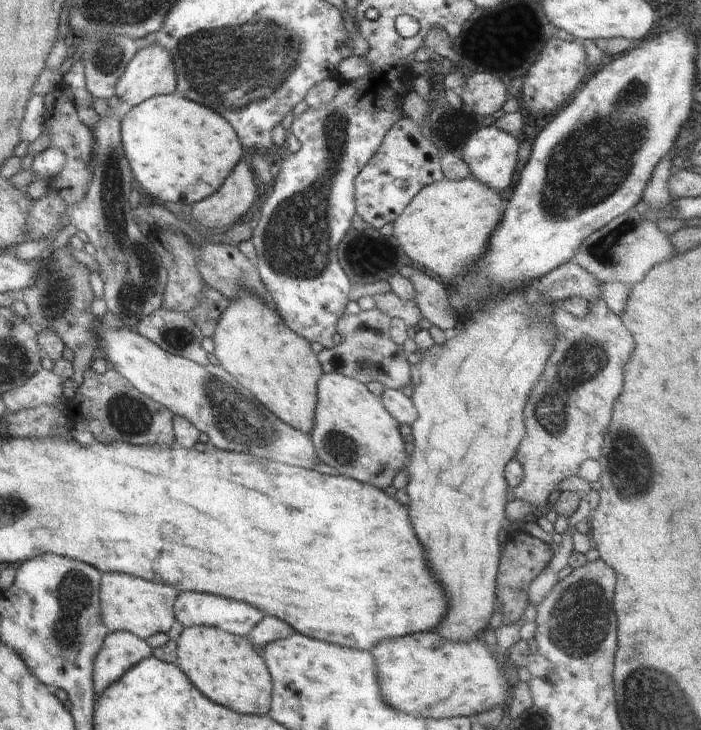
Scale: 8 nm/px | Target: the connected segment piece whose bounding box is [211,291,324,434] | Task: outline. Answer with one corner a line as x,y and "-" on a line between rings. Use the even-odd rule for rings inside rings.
238,291
235,297
228,300
211,338
215,344
213,354
224,370
230,372
244,388
248,388
255,398
278,418
309,434
313,427
317,405
317,382
324,373
317,354
310,347
310,341
292,332
286,326
284,319
252,291

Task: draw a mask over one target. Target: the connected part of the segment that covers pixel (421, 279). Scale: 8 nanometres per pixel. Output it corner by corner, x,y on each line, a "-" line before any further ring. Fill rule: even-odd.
405,265
400,268
401,276
410,279
416,294
413,301
421,316
448,334
458,322
458,314
450,304
446,284
424,269

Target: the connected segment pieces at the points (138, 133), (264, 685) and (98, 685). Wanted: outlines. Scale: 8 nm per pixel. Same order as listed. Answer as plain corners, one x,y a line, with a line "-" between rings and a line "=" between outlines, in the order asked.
176,93
156,95
129,108
121,123
121,140
132,166
135,186
144,189
152,198
180,202
185,206
214,194
245,154
236,131
223,116
=
196,625
185,628
176,643
178,666
206,698
240,714
268,714
271,676
263,656
256,652
246,637
216,627
=
116,631
106,635
104,646
98,651
94,663
93,681
96,692
112,686
126,671
152,654
153,649
135,634

